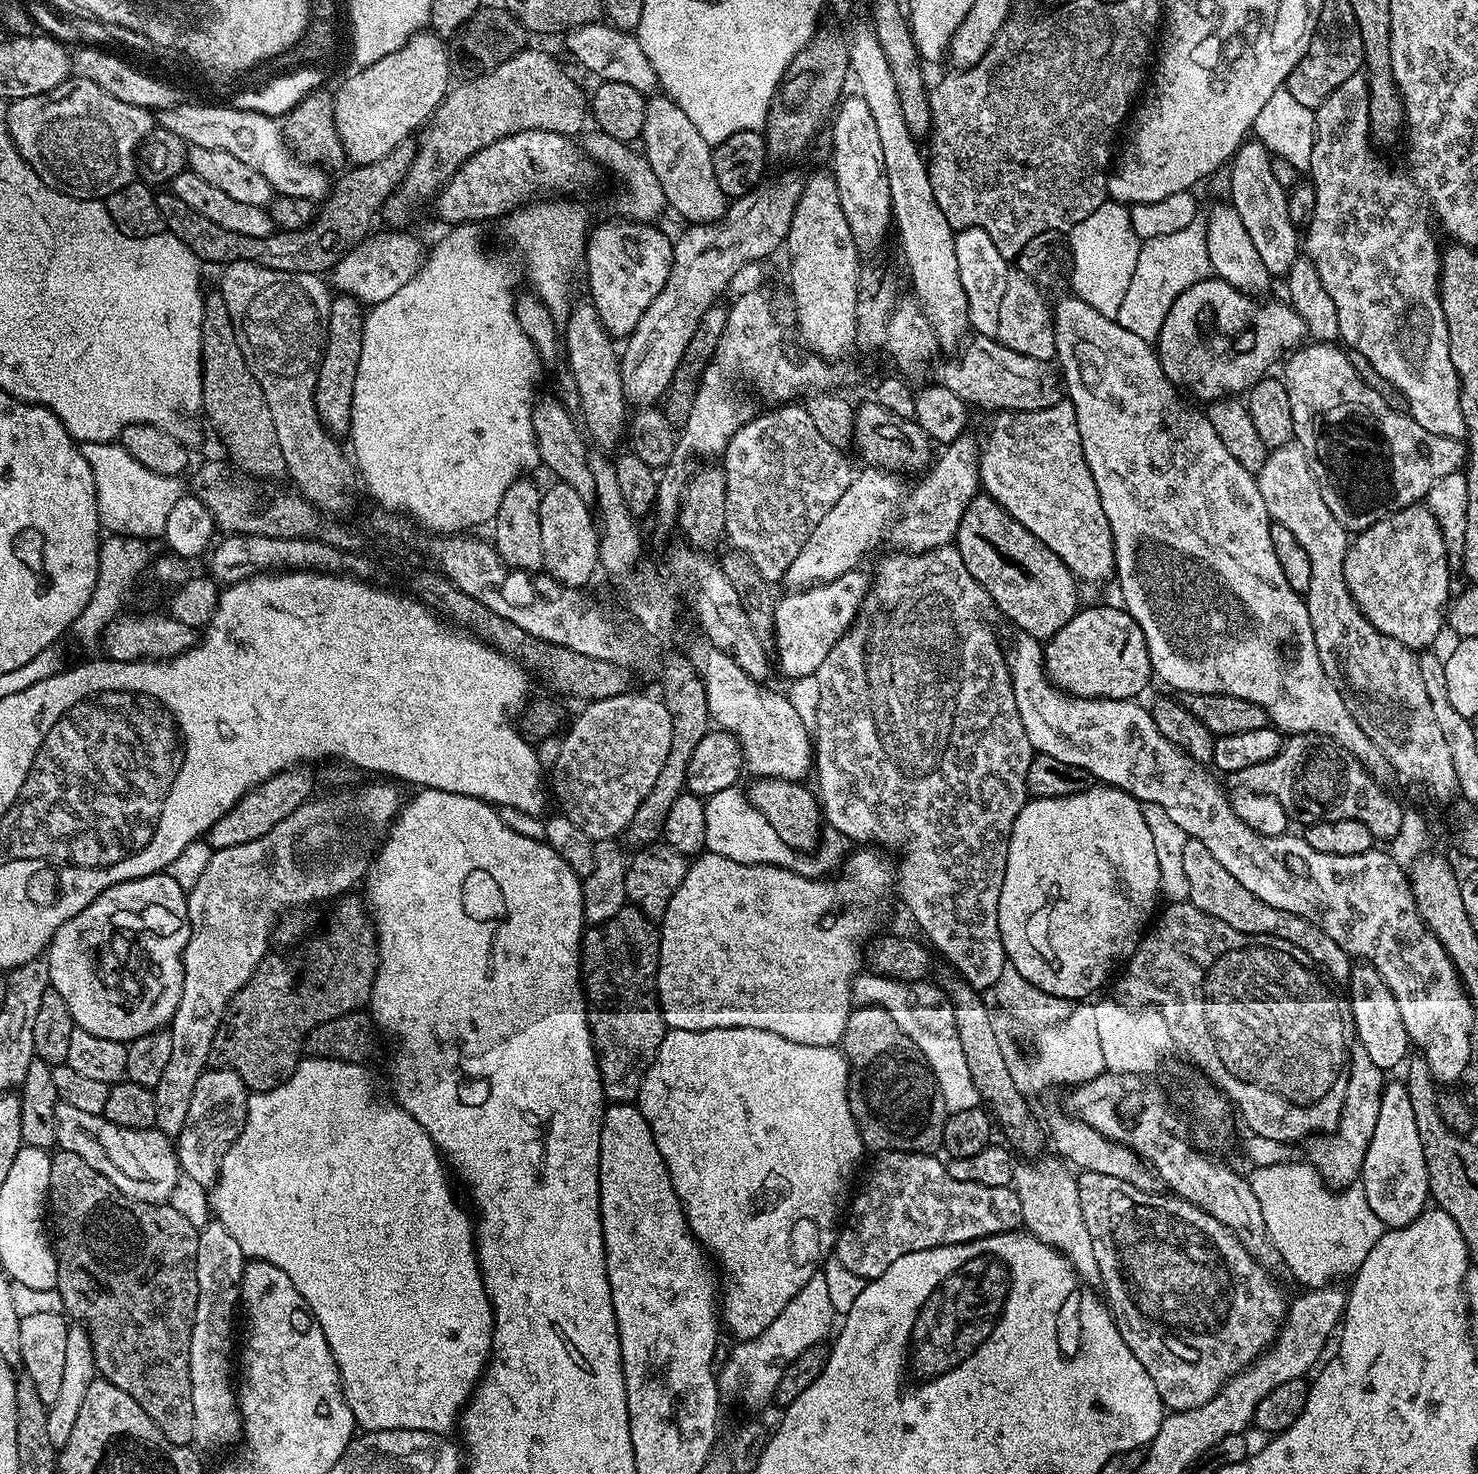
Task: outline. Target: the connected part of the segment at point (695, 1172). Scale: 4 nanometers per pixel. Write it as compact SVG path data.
M715 1028L714 1030L678 1030L665 1031L662 1042L658 1046L658 1054L654 1062L646 1070L642 1078L638 1097L640 1113L652 1131L654 1142L658 1146L658 1154L666 1162L666 1170L670 1174L670 1182L684 1207L684 1215L688 1217L688 1228L695 1236L700 1247L711 1254L724 1267L722 1276L722 1324L737 1337L737 1341L753 1340L782 1310L786 1310L786 1302L794 1298L810 1282L810 1278L823 1265L834 1244L834 1229L841 1223L842 1213L849 1199L848 1187L852 1184L852 1171L866 1155L864 1139L854 1122L854 1114L850 1114L848 1101L848 1060L839 1047L802 1046L802 1042L790 1042L778 1034L770 1034L766 1030L753 1028Z

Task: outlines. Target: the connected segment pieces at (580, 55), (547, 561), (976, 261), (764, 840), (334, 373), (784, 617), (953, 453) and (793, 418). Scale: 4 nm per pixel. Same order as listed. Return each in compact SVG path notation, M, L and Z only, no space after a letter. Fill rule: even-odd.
M608 22L578 25L567 33L568 52L600 82L626 82L626 86L634 86L634 90L645 94L657 91L656 71L642 50L639 39L627 31L619 30Z
M553 483L553 488L544 488L540 498L540 525L542 526L542 554L544 568L557 584L565 588L583 589L584 583L598 572L600 559L600 536L598 524L588 513L589 501L569 486Z
M961 228L956 232L954 254L958 254L958 278L962 278L962 290L966 290L966 306L968 307L968 326L975 335L991 336L998 334L998 313L1002 306L1002 294L1006 294L1006 282L1010 271L1009 261L998 254L998 246L981 228Z
M736 788L718 790L718 794L704 800L706 810L706 848L714 854L722 854L734 862L743 864L778 864L791 865L793 849L788 848L774 834L770 822L757 808L753 808L747 795Z
M343 294L332 296L328 337L324 347L324 357L318 370L318 382L314 386L314 398L321 422L337 438L347 437L352 430L354 378L358 378L358 358L362 358L365 315L365 305L359 300Z
M853 570L834 578L825 584L815 584L812 588L801 588L789 591L788 596L780 596L774 610L774 626L772 636L776 640L774 660L780 663L782 671L788 675L789 681L797 680L803 676L815 676L818 666L822 666L822 658L830 654L830 650L846 634L846 630L856 621L858 610L864 601L864 593L870 587L869 577L864 577L860 570Z
M963 434L957 437L953 440L952 443L945 445L945 448L942 450L942 454L940 453L937 455L937 458L935 459L934 465L931 465L929 467L929 470L921 477L922 482L920 486L916 487L913 492L911 489L911 492L909 493L907 502L905 503L905 510L903 507L902 510L902 516L904 512L904 518L899 522L899 520L891 527L890 530L890 537L892 536L893 540L898 544L897 547L900 547L901 549L904 549L908 553L913 552L929 552L930 549L936 549L936 548L943 548L947 547L956 536L956 532L958 530L958 526L961 525L962 520L962 514L966 512L966 507L970 504L970 502L973 500L973 498L976 495L979 495L980 492L980 450L979 450L979 441L975 440L974 437L970 436L970 434Z
M789 402L783 406L773 407L771 410L768 410L765 416L764 413L757 414L751 422L742 426L742 430L738 430L738 434L734 434L734 438L730 438L726 450L722 453L722 461L724 460L722 462L722 469L725 474L726 488L726 536L728 540L732 539L731 547L735 551L744 553L749 562L758 570L758 574L762 574L762 578L766 578L769 582L783 581L790 562L794 562L794 558L798 554L798 550L802 550L806 538L810 538L810 534L818 526L818 522L822 522L822 518L826 518L830 506L834 506L834 502L838 502L838 498L842 498L842 494L846 494L846 490L852 484L854 468L848 465L848 460L844 455L845 453L841 449L835 448L832 445L831 440L822 438L822 434L818 434L818 429L815 428L810 414L796 402Z

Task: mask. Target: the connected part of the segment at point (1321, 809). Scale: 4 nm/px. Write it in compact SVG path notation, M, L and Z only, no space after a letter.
M1313 732L1289 735L1281 743L1278 754L1274 758L1266 762L1258 762L1258 766L1246 766L1246 770L1233 772L1230 780L1232 780L1233 789L1266 794L1282 802L1282 806L1293 821L1305 819L1304 821L1315 822L1354 818L1354 822L1363 822L1367 826L1372 837L1377 841L1384 840L1384 842L1391 842L1402 826L1405 809L1384 789L1385 785L1376 777L1371 776L1362 766L1362 762L1354 758L1354 754L1350 754L1342 746L1338 746L1324 736L1315 736Z

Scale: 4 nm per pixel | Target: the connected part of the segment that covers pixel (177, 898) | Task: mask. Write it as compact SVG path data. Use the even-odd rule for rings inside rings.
M171 874L143 876L115 884L54 934L46 949L50 986L62 994L73 1025L98 1034L98 1038L127 1042L142 1034L159 1032L171 1021L182 998L184 951L191 933L188 897Z

